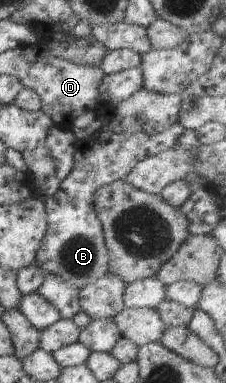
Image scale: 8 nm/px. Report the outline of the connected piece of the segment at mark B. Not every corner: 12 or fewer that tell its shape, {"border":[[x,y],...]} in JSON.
{"border":[[184,127],[76,140],[35,263],[84,289],[109,272],[94,193]]}

